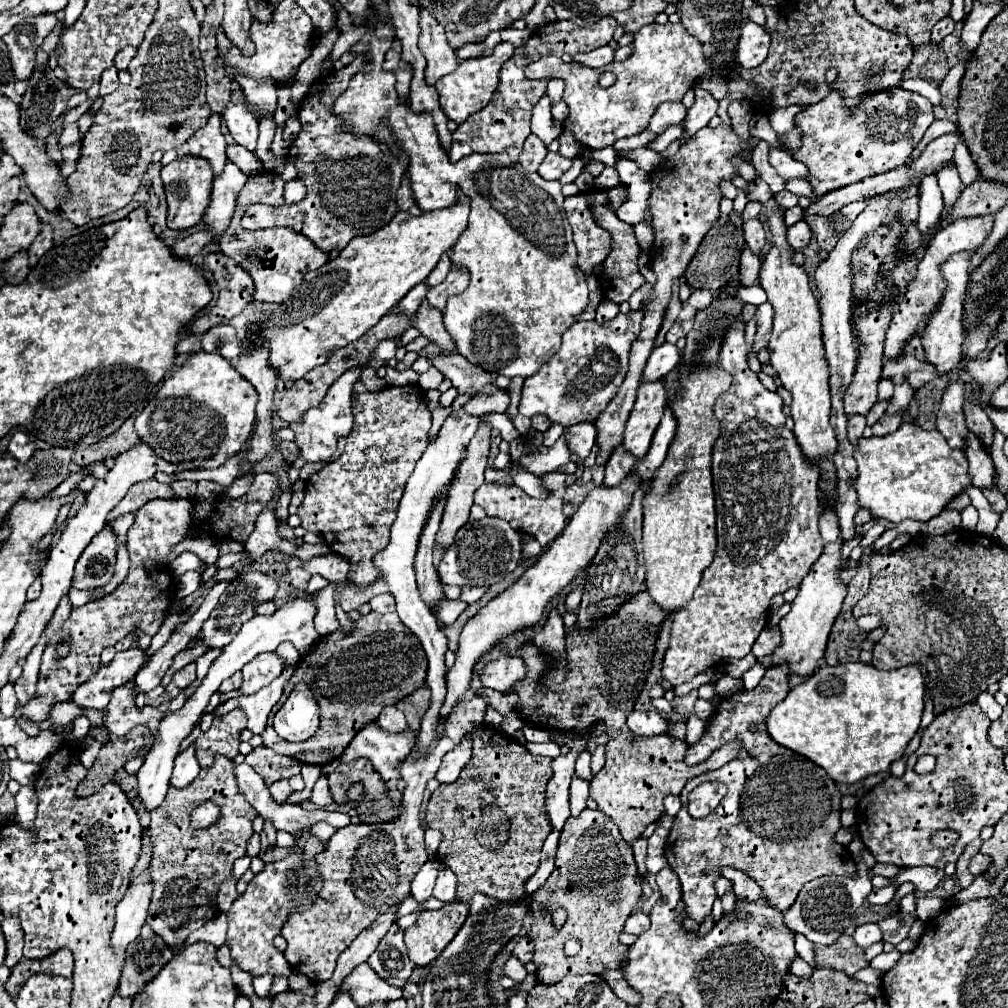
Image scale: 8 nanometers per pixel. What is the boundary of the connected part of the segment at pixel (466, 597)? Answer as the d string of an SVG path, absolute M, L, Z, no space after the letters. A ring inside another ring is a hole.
M464 586L462 588L462 600L468 602L468 604L474 604L474 602L478 602L486 594L486 590L488 588L470 588L470 586Z

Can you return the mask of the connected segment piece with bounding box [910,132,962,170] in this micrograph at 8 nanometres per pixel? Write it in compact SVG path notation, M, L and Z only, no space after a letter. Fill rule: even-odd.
M942 134L936 140L932 140L926 150L920 154L920 158L916 162L912 162L912 170L932 170L934 166L938 166L940 162L946 162L948 158L952 158L956 144L962 140L962 134Z

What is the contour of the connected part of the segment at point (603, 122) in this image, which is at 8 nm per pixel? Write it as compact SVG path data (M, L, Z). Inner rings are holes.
M648 24L644 26L640 32L636 32L634 36L634 54L630 58L626 58L624 62L612 62L604 68L586 68L582 64L564 64L558 56L548 56L548 58L540 58L538 62L532 62L524 72L526 78L530 80L552 80L552 78L560 78L564 80L566 88L564 88L564 96L562 100L568 104L568 118L564 120L564 130L572 132L574 138L592 150L600 150L600 148L608 148L612 146L616 140L626 138L626 136L634 136L640 134L648 128L648 120L652 118L652 114L656 112L656 108L666 102L680 102L684 98L684 94L694 86L696 80L700 80L706 72L708 72L708 62L704 62L702 56L702 46L698 42L698 38L690 36L682 24ZM602 72L614 72L618 76L616 84L610 88L602 88L598 84L598 78Z

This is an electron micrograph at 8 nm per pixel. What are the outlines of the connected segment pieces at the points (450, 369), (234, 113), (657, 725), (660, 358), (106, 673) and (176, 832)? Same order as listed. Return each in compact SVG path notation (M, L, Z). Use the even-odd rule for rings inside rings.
M454 352L454 354L432 354L426 358L434 368L438 368L446 378L452 380L452 384L454 384L454 388L458 388L458 392L470 392L470 390L478 392L480 388L494 384L492 374L488 374L480 366L468 362L458 352Z
M228 102L228 110L224 110L222 118L228 124L228 130L236 144L244 146L246 150L256 150L258 140L258 120L256 116L240 102Z
M634 710L628 716L628 728L634 736L660 736L668 730L668 720L658 712L638 712Z
M664 342L664 346L656 346L648 358L648 364L642 374L642 382L656 382L662 380L670 370L678 366L680 354L674 344Z
M134 638L132 648L126 652L118 652L108 666L100 666L100 670L90 678L90 682L80 686L80 690L76 690L72 702L96 710L106 708L114 688L130 682L134 674L140 670L144 654L146 652L138 648L138 638Z
M216 756L212 770L200 770L198 778L184 790L168 790L162 806L152 810L150 838L154 842L152 854L152 886L154 896L148 908L148 924L170 948L180 948L192 932L194 922L200 926L218 914L216 894L218 886L230 878L236 858L246 856L246 840L254 834L252 820L256 810L238 792L234 762ZM212 800L222 808L222 818L208 830L192 830L190 814L200 804Z

